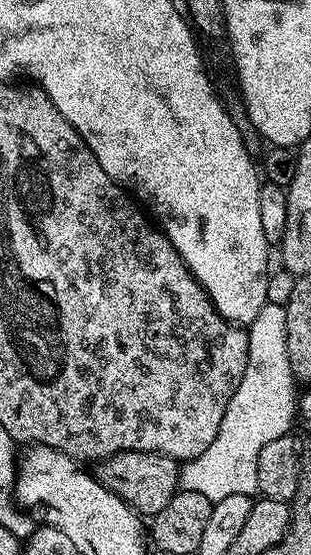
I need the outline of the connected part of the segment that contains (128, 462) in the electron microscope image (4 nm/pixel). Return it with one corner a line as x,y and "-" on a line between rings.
122,449
112,457
106,457
104,461
98,462
94,466
93,476
137,514
151,519
161,511
161,507
165,507
165,503
169,503
169,499
173,499
175,493
179,492
180,468
180,462
173,457
166,457
160,453

